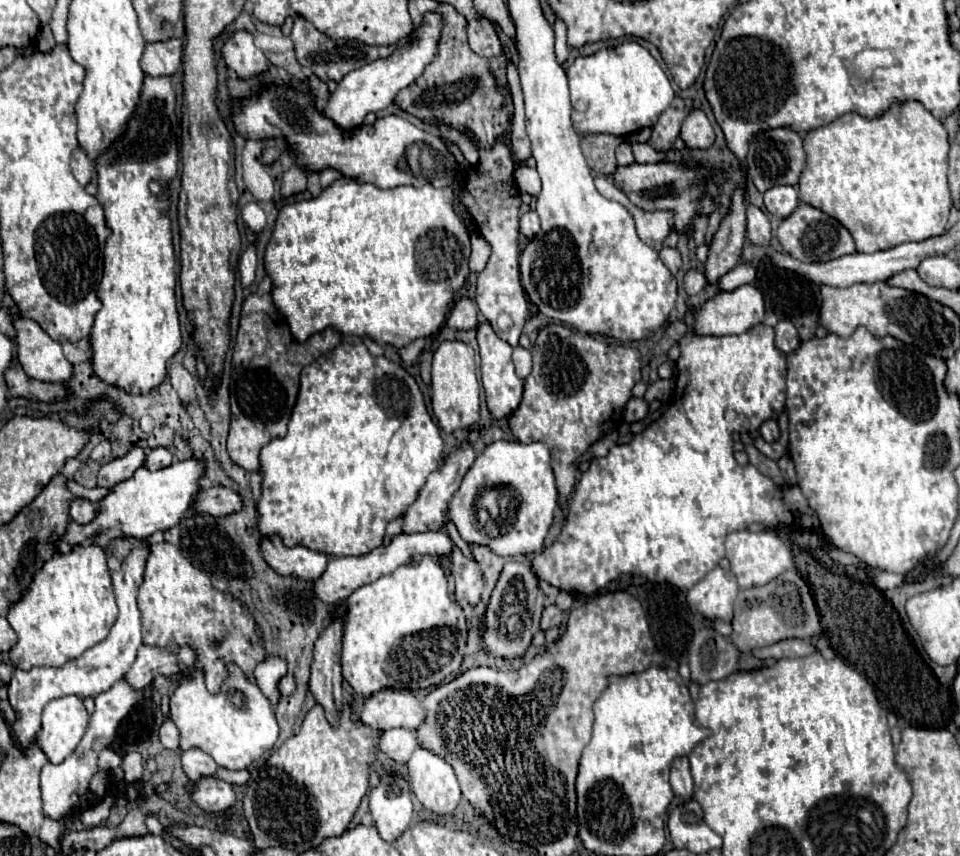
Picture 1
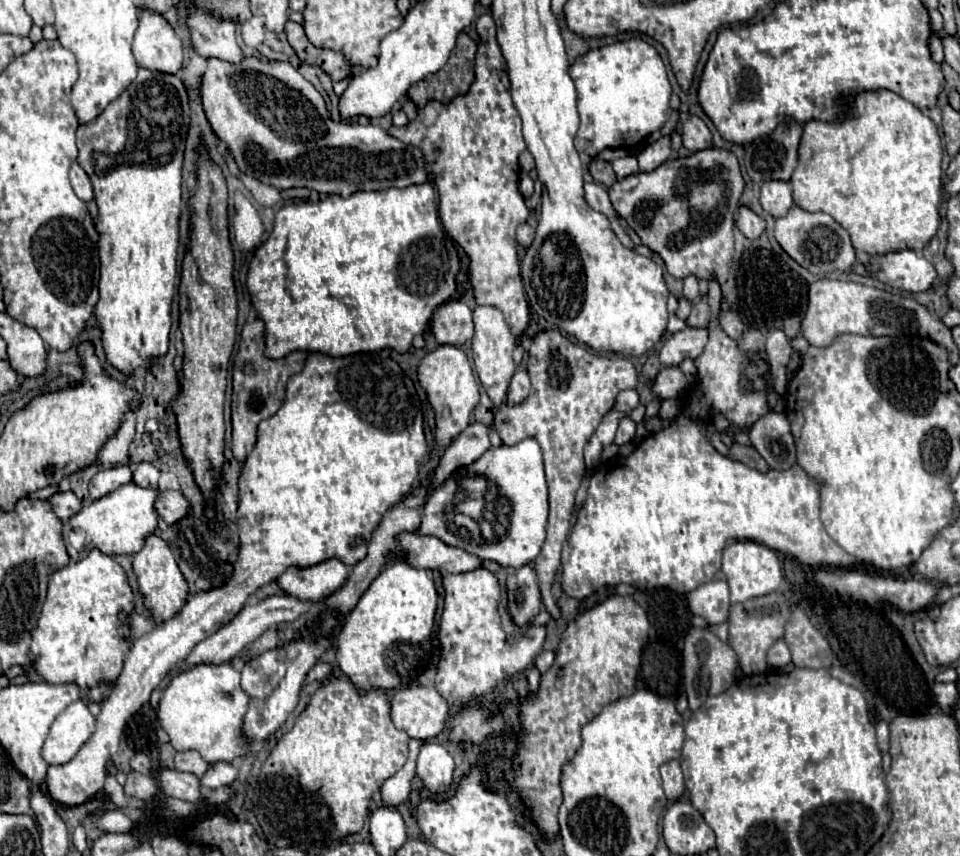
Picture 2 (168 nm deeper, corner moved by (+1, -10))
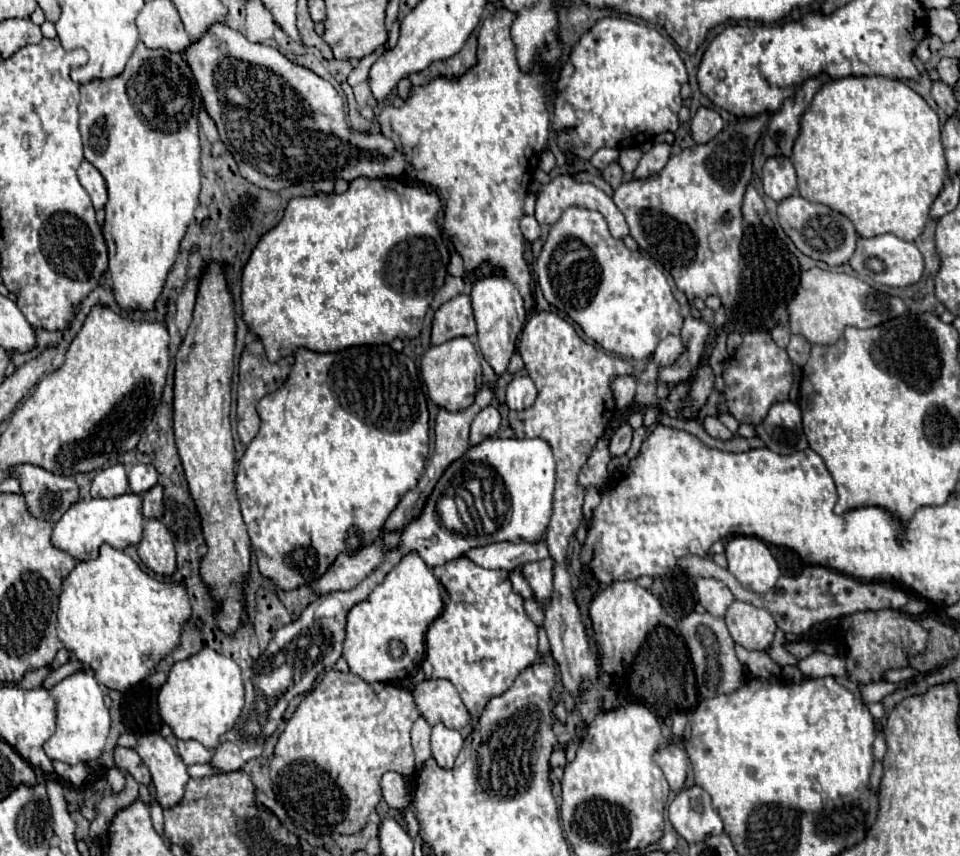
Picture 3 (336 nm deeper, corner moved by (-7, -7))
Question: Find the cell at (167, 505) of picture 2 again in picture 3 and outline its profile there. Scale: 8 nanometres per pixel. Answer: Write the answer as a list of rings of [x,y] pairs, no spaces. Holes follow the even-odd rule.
[[[160,483],[144,493],[142,513],[148,519],[162,519],[164,517],[164,487]]]

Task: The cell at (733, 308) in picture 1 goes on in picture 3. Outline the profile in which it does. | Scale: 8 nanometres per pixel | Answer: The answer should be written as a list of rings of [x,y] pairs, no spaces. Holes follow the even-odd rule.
[[[668,335],[668,337],[662,339],[660,345],[656,347],[656,351],[654,351],[654,361],[656,361],[660,367],[668,367],[668,365],[672,365],[682,353],[684,353],[682,339],[676,337],[676,335]]]

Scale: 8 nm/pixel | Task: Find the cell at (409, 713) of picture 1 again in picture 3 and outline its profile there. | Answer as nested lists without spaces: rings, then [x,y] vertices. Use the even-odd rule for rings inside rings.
[[[446,679],[420,681],[414,691],[414,703],[428,725],[444,723],[448,729],[462,729],[470,723],[470,713],[464,707],[458,691]]]

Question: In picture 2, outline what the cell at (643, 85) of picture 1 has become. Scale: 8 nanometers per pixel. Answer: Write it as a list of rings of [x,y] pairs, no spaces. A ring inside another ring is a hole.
[[[642,38],[618,40],[614,44],[588,50],[570,66],[570,76],[578,92],[580,130],[574,138],[576,150],[596,156],[604,148],[630,148],[648,134],[662,128],[672,112],[666,66],[654,46]]]

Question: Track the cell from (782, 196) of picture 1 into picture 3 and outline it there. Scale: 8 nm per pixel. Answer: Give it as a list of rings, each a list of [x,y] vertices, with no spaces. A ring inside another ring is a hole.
[[[786,157],[768,159],[764,163],[762,185],[764,185],[764,193],[778,203],[784,201],[788,195],[794,195],[798,191],[798,181],[792,161]]]

